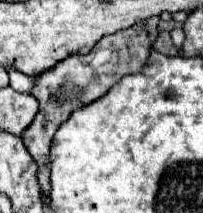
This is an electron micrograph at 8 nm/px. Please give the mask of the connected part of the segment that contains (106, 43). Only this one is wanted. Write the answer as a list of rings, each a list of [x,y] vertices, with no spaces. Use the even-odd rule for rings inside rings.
[[[138,23],[130,29],[102,37],[88,55],[72,55],[72,57],[60,61],[54,69],[48,69],[36,77],[32,95],[38,99],[40,111],[38,111],[36,119],[32,121],[32,125],[22,133],[22,141],[24,141],[26,149],[30,151],[30,155],[34,157],[34,161],[38,163],[38,181],[40,181],[40,187],[44,189],[44,193],[50,191],[48,151],[50,151],[50,143],[52,143],[52,137],[54,137],[58,125],[62,121],[66,121],[74,109],[88,105],[90,101],[96,101],[98,97],[102,97],[124,75],[140,73],[148,61],[150,49],[152,47],[150,47],[148,33]]]

